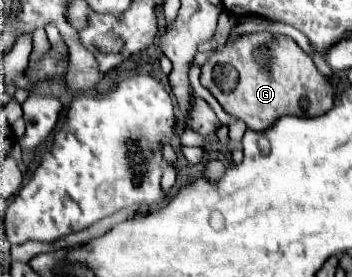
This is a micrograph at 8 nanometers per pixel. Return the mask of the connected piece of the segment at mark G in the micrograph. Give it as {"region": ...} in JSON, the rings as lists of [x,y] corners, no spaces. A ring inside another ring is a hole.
{"region":[[[249,33],[237,37],[227,47],[217,49],[215,55],[205,61],[201,85],[213,93],[213,97],[229,115],[245,121],[245,125],[253,131],[269,129],[283,115],[317,117],[333,107],[333,91],[329,81],[317,71],[313,59],[291,37],[285,35]],[[253,45],[267,45],[267,49],[271,49],[271,61],[267,65],[257,63],[253,57]],[[225,65],[231,65],[239,75],[235,89],[229,93],[221,91],[213,79],[213,69]]]}

